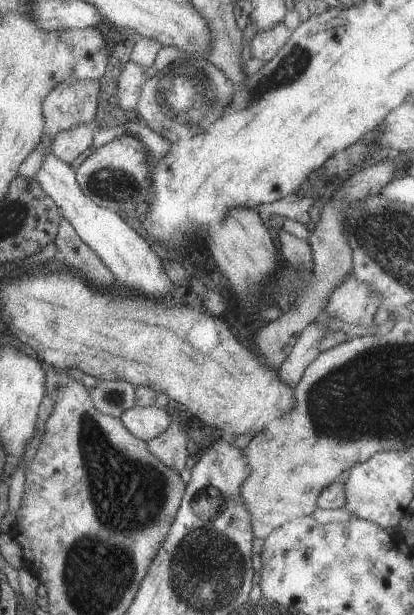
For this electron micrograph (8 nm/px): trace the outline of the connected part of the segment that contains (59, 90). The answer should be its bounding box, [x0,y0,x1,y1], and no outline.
[42,79,100,138]

